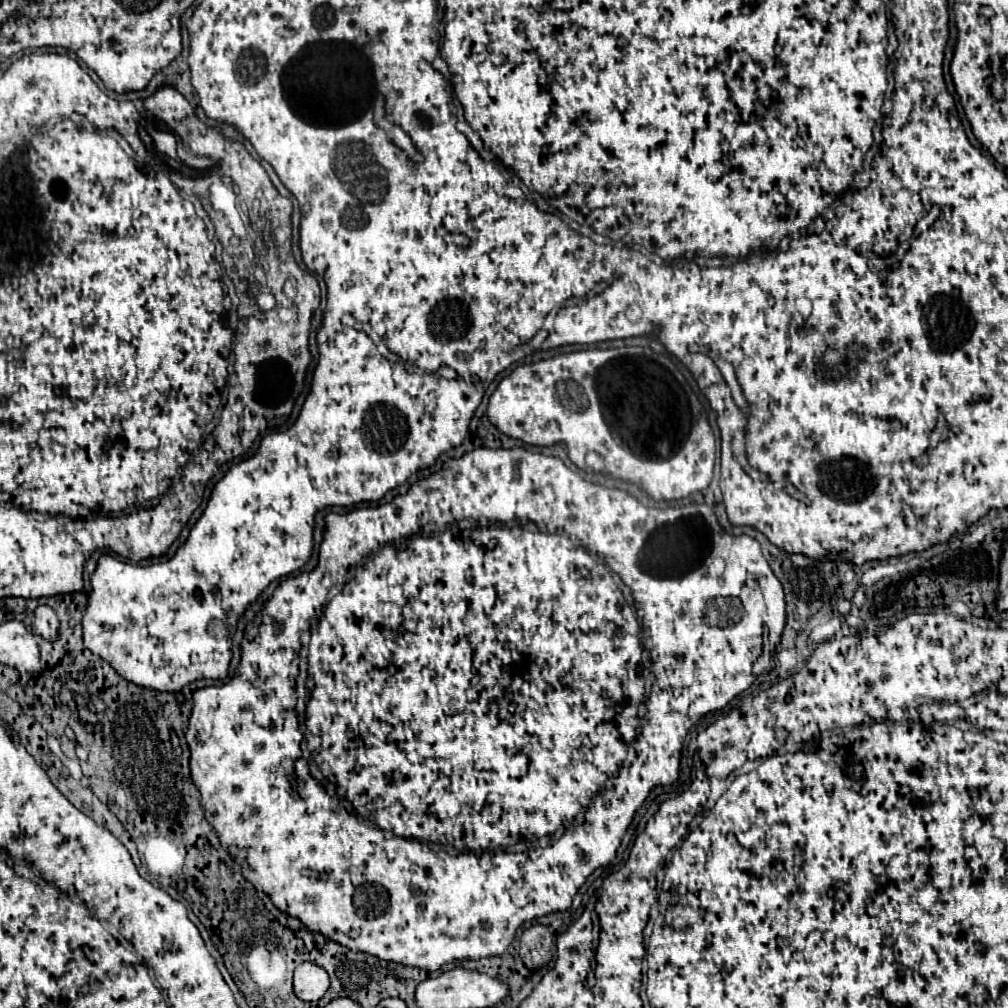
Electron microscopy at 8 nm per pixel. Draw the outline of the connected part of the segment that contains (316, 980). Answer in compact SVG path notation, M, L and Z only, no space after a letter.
M300 963L294 969L294 995L302 1001L318 1001L330 987L328 973L314 963Z

